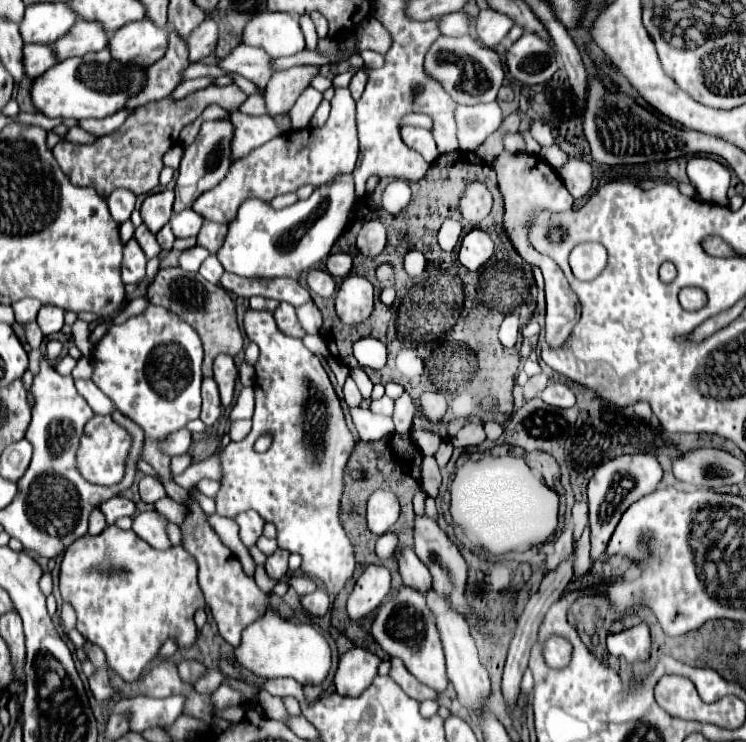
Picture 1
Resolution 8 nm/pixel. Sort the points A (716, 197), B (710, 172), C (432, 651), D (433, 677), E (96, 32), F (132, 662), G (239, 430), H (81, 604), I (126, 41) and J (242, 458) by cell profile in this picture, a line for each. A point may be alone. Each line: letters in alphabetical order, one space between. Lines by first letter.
A B
C D
E
F H
G
I
J

